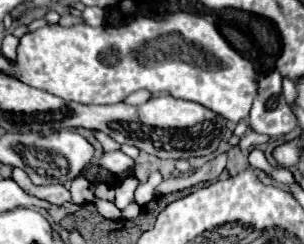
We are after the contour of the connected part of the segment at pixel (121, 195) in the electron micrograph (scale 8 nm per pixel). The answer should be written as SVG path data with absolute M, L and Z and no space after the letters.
M127 176L117 188L115 188L115 206L119 208L119 210L123 210L125 206L129 206L131 202L133 202L133 192L135 192L135 188L137 188L137 180L133 178L133 176Z

